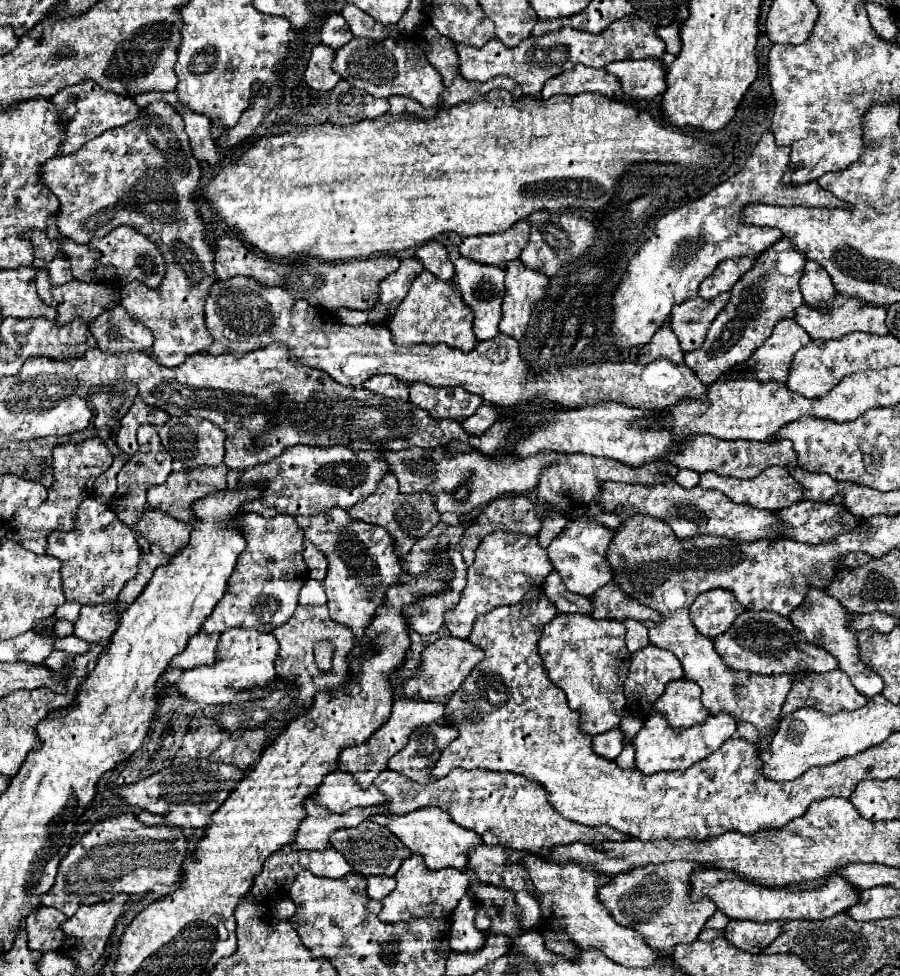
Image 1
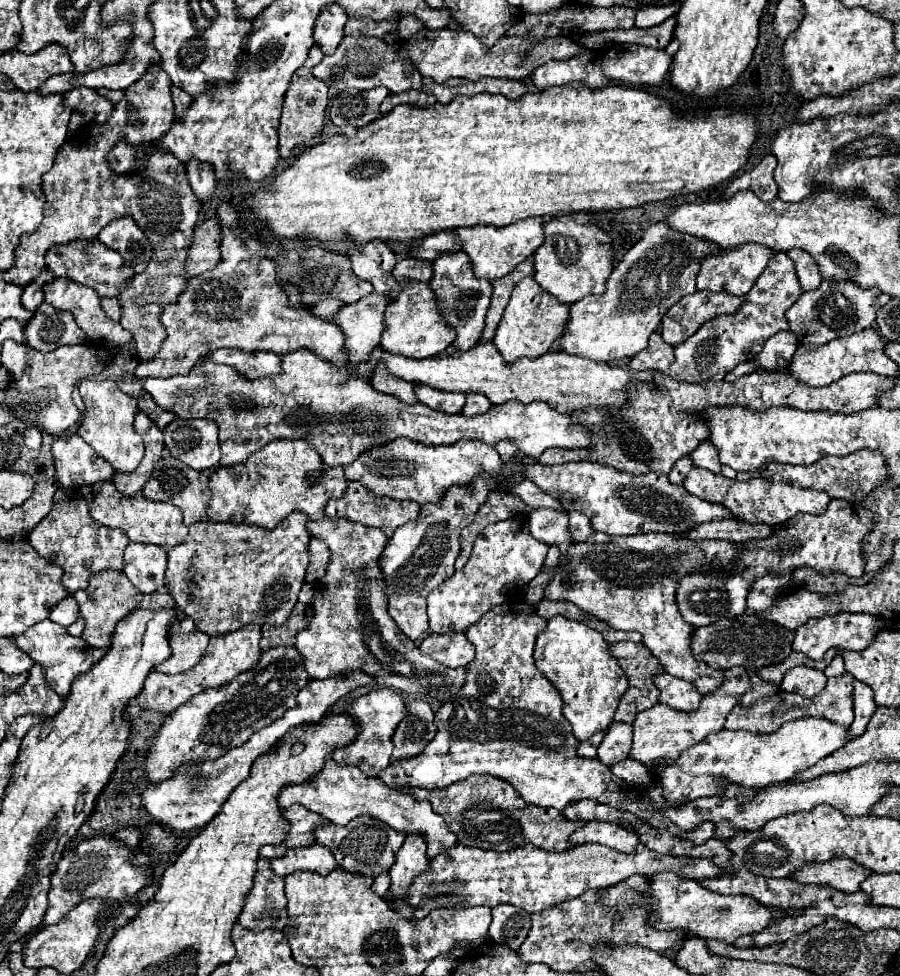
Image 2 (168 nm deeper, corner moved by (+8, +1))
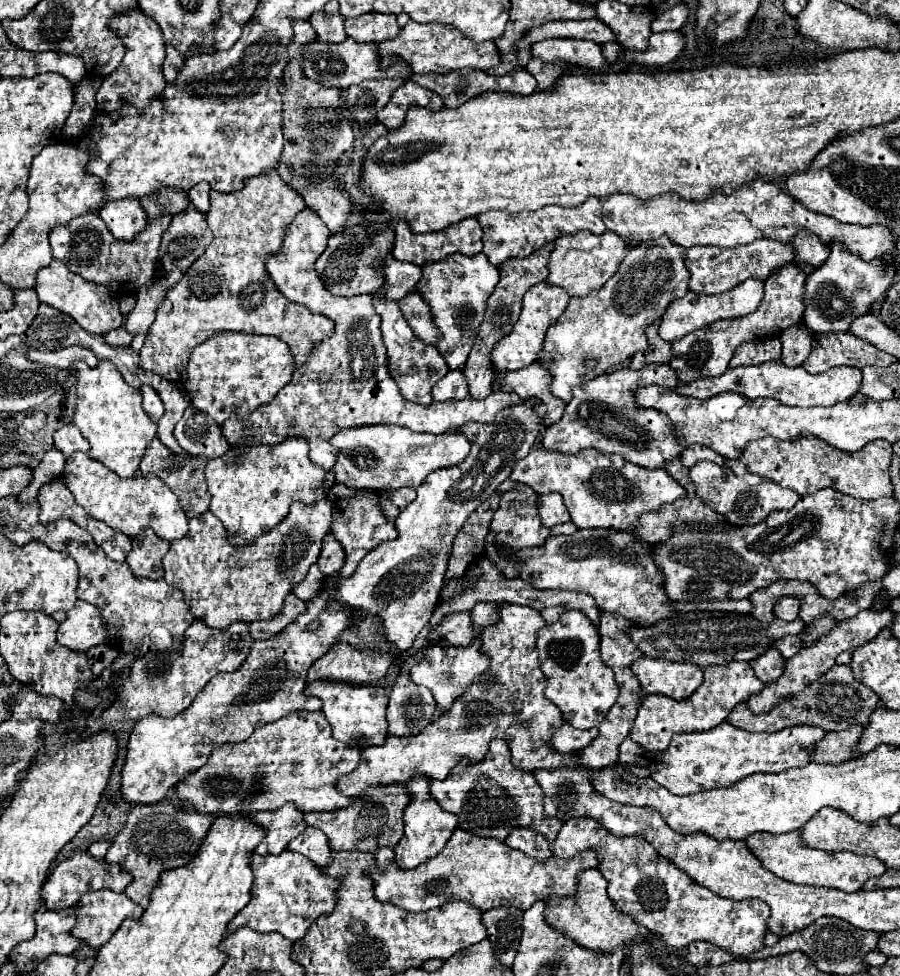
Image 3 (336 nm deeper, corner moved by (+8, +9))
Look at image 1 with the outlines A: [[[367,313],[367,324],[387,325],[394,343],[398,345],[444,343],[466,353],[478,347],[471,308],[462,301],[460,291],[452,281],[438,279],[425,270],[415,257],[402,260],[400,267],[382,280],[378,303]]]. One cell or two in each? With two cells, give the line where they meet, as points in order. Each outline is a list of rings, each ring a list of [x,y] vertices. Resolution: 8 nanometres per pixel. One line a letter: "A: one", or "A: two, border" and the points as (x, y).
A: two, border (424, 270), (411, 282), (401, 301), (387, 320), (387, 324)

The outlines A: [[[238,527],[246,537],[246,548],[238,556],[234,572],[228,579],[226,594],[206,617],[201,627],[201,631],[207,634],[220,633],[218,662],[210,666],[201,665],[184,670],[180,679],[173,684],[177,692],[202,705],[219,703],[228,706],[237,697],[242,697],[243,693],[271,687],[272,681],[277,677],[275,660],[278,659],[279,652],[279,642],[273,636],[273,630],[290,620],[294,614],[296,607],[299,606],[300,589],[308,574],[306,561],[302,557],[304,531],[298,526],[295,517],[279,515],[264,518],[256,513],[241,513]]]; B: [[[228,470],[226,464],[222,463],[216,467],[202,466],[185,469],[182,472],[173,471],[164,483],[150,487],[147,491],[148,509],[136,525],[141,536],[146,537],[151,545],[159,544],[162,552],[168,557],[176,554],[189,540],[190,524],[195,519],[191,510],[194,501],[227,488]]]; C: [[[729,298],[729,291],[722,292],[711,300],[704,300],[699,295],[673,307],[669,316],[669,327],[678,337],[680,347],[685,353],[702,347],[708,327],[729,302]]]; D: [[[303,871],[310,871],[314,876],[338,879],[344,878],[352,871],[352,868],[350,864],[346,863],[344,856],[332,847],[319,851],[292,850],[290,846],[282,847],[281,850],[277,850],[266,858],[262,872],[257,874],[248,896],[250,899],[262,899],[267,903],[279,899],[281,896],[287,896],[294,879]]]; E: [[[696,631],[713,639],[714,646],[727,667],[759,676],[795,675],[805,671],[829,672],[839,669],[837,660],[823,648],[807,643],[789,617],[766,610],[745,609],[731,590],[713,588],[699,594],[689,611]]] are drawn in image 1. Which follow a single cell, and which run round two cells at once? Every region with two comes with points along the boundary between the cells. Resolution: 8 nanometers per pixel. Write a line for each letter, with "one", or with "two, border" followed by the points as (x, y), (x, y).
A: two, border (220, 633), (230, 627), (253, 628), (272, 633)
B: two, border (148, 508), (157, 508), (175, 519), (189, 524)
C: one
D: one
E: two, border (745, 610), (722, 633), (713, 639)

